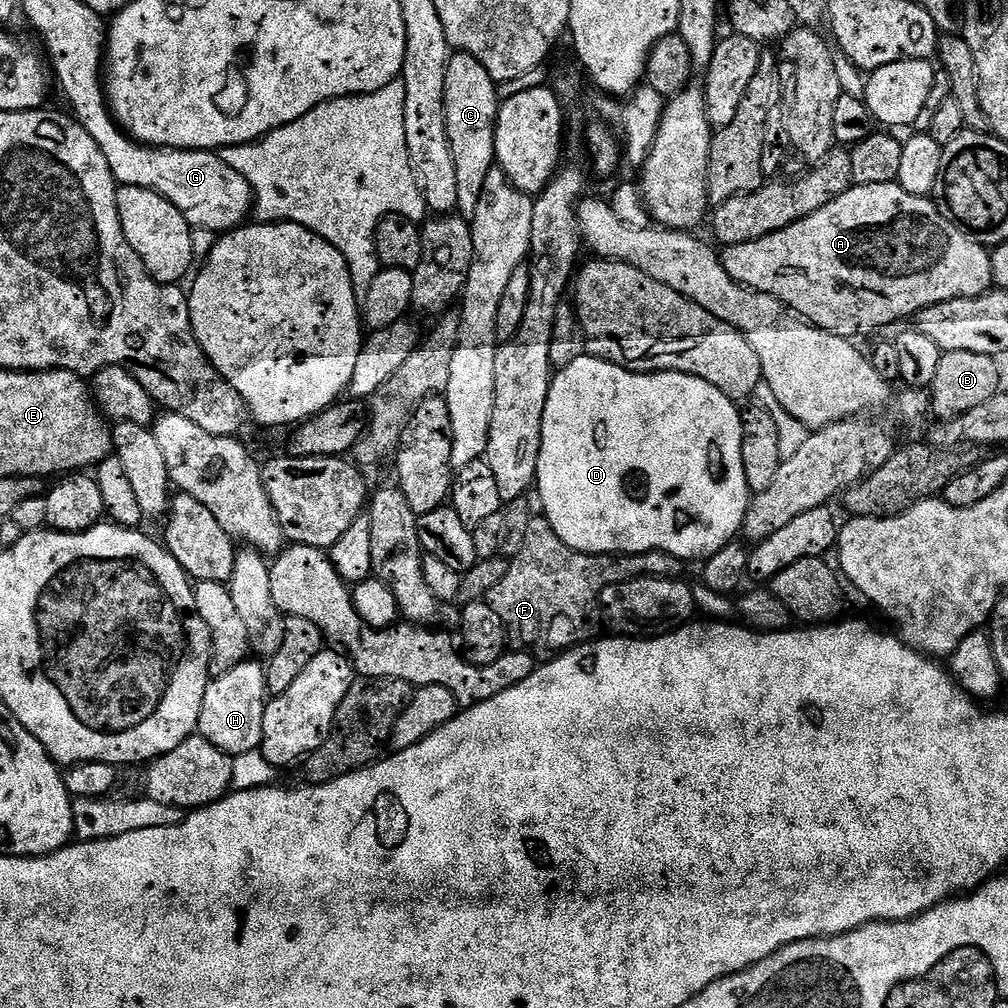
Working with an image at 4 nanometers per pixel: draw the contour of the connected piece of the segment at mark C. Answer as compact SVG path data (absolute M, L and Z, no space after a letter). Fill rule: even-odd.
M453 51L446 66L446 134L450 150L454 154L454 171L458 181L459 215L470 218L478 210L478 198L482 186L486 186L486 174L496 164L494 134L496 133L496 115L500 112L502 100L498 95L496 81L486 74L486 66L465 52Z

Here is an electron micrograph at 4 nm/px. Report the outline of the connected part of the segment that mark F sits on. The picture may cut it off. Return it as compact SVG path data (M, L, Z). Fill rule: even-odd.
M533 518L526 529L522 550L508 560L506 578L502 578L502 582L490 590L486 602L494 614L502 618L506 644L511 651L548 658L576 648L579 644L587 644L597 635L596 624L598 628L598 617L602 612L600 599L611 584L625 584L640 576L679 580L682 576L680 568L682 561L665 552L579 552L566 546L566 542L554 534L548 520Z

